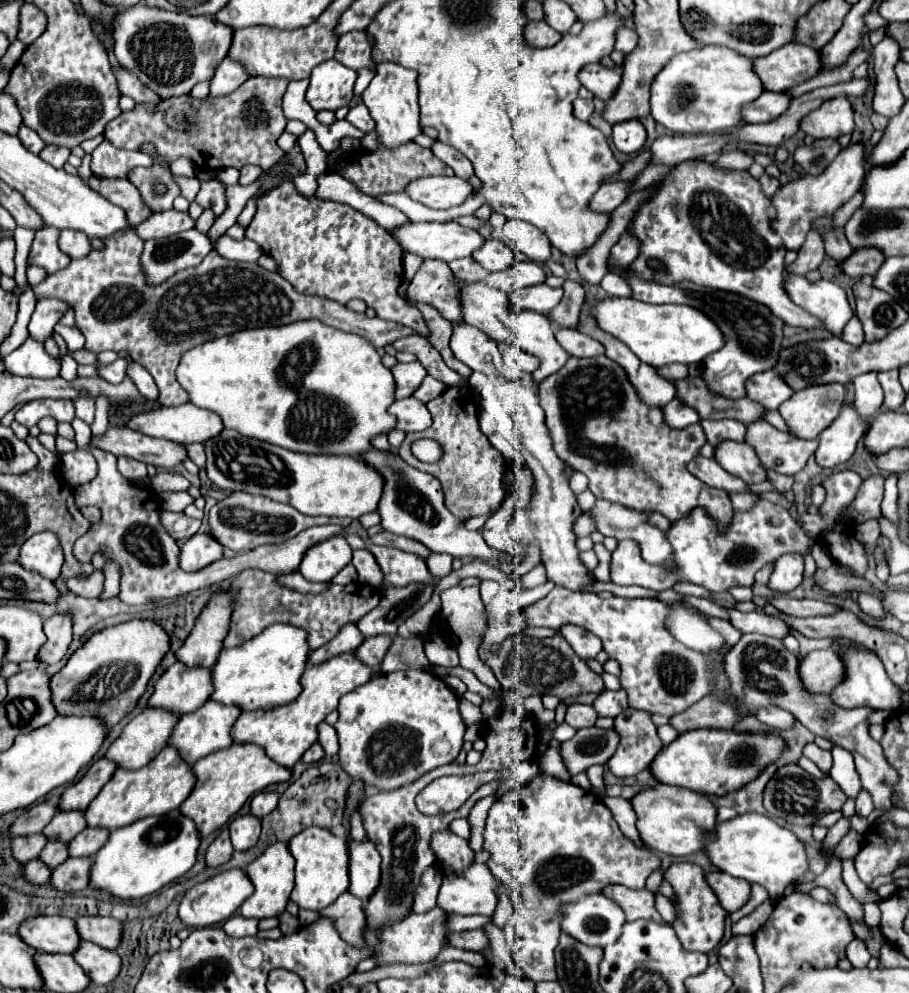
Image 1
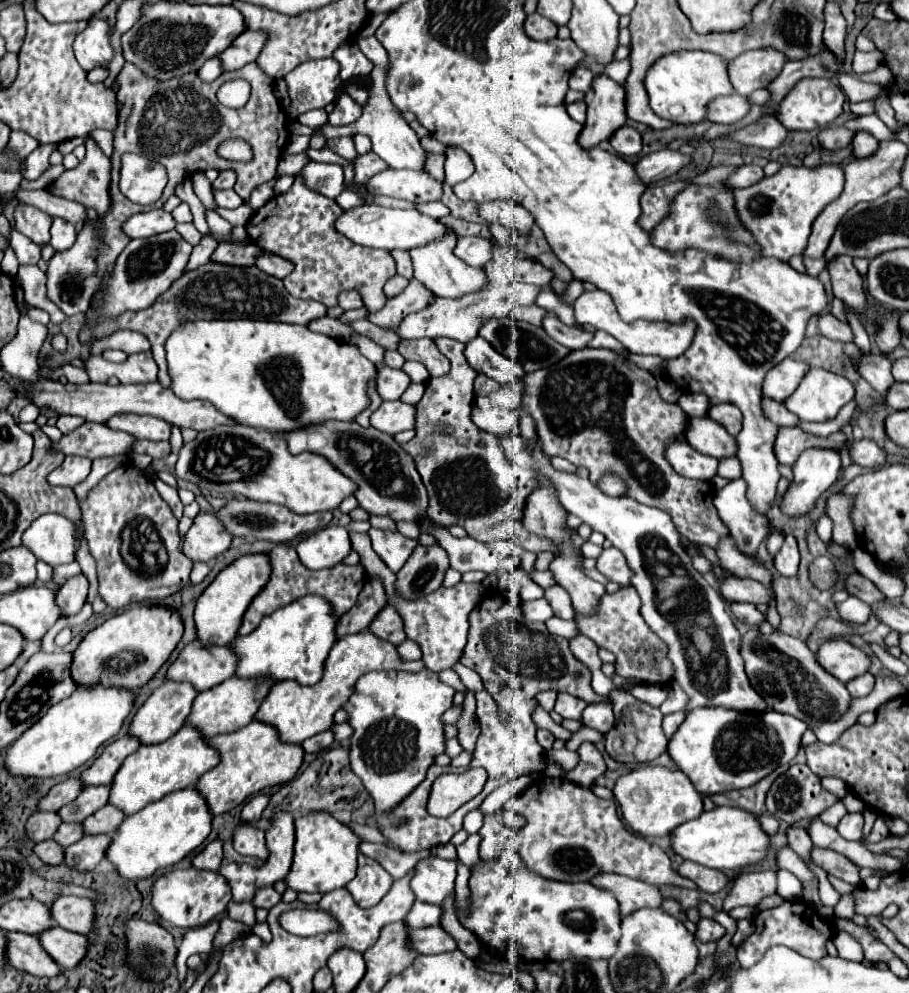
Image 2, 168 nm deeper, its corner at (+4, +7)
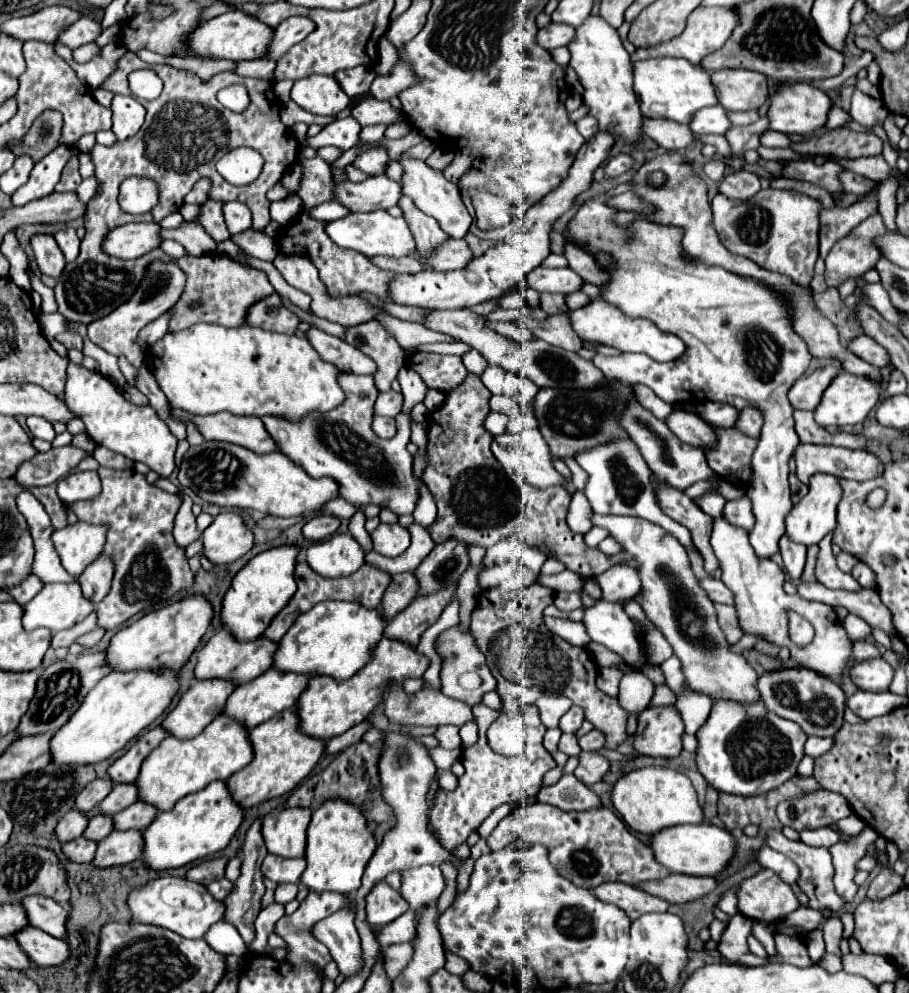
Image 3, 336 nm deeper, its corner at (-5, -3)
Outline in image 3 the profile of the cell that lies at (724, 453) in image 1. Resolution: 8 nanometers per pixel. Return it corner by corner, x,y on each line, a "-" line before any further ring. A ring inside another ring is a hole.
671,411
665,419
667,427
683,441
693,443
695,447
705,447
705,443
713,443
713,429
699,415
689,411

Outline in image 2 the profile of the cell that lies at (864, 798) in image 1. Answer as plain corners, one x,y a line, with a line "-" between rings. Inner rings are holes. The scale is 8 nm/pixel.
846,813
838,825
838,833
850,841
862,841
864,837
862,825
864,825
862,813

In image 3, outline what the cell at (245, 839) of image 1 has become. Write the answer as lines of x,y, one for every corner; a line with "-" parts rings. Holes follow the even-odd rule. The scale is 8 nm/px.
269,853
261,865
261,871
267,879
271,879
277,885
281,885
281,883
297,883
299,885
299,879
301,879
301,873
305,871
305,865
307,863
303,857
285,859
285,857

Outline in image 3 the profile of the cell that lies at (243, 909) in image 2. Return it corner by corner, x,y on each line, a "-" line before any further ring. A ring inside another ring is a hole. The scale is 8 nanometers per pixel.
257,819
251,829
247,831
247,839
245,839
245,845
243,845
243,863
241,863
241,877
235,881
233,885
233,891
223,899
223,905
225,905
225,915
223,919
231,925
235,925
239,931
241,931
241,937
245,941
245,945
249,947
251,941
255,939
255,919
261,911
261,897
265,893
265,885
263,885
263,875
261,875
261,863
267,855
267,847
265,847
265,841
263,841
263,835
261,835
261,821

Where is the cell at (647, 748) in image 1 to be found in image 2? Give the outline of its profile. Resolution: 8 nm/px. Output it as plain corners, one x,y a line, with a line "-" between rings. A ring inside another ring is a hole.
614,689
610,693
614,703
614,715
616,725
604,735
606,737
606,751
608,755
618,763
650,763
656,757
660,757
666,751
666,735
662,731
662,713
660,709
638,701
630,693
624,693
622,689

